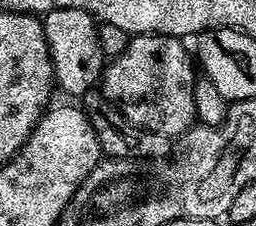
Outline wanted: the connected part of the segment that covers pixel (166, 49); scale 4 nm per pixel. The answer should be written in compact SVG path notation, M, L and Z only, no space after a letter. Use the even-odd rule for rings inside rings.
M153 32L136 34L129 39L126 48L117 56L111 57L104 65L98 81L99 91L104 93L111 104L134 126L162 134L169 138L179 138L197 123L194 106L194 86L198 79L198 68L193 53L179 36L159 36Z

